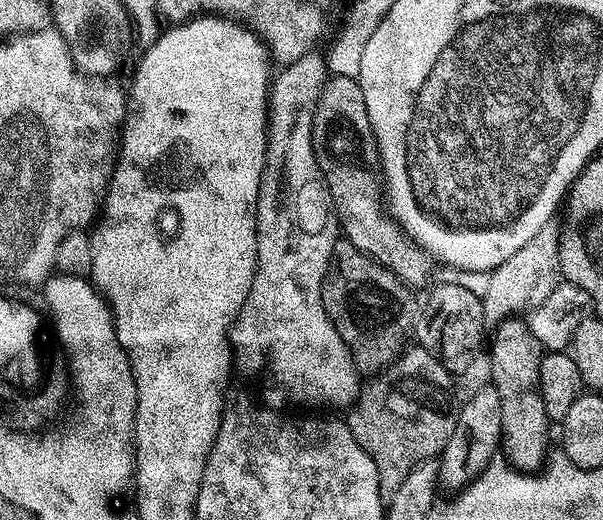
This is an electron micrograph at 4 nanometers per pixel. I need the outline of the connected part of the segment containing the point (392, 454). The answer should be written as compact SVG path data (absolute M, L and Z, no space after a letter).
M406 348L392 363L385 366L380 373L370 376L367 384L357 394L356 401L348 410L347 424L349 430L357 436L357 442L371 455L379 471L379 483L382 494L395 492L408 472L417 463L429 458L436 458L445 450L446 443L455 432L455 423L459 412L459 397L453 390L453 377L445 370L446 362L436 352L428 348Z

